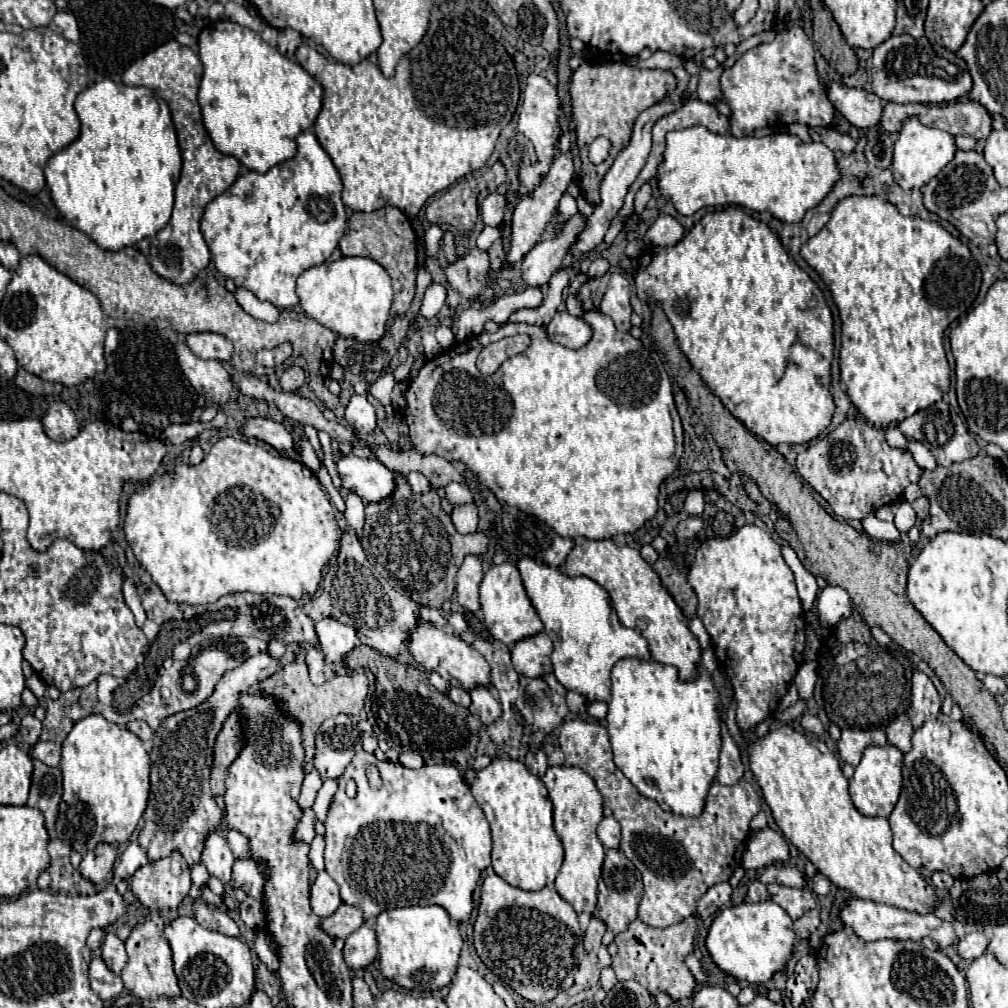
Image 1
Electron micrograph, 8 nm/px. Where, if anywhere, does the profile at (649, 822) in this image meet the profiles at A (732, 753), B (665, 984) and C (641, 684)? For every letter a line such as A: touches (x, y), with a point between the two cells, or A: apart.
A: touches (726, 784)
B: touches (664, 926)
C: touches (647, 796)

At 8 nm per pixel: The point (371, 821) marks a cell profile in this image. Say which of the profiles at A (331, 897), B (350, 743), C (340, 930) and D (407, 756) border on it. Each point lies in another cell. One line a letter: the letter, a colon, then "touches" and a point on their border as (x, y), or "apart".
A: touches (336, 883)
B: touches (348, 764)
C: touches (356, 906)
D: touches (409, 767)

